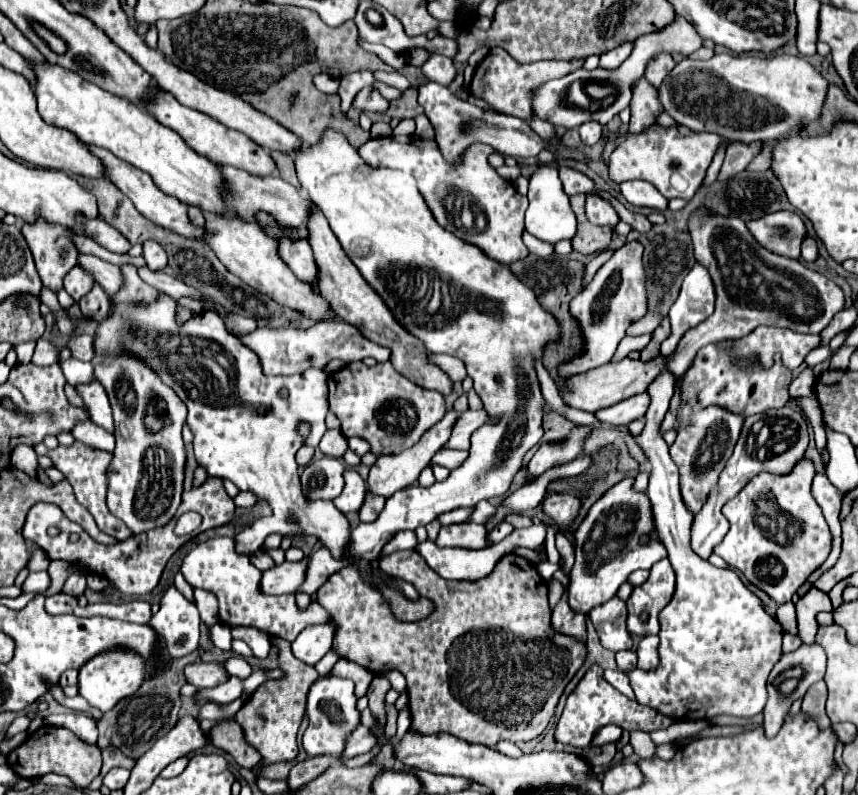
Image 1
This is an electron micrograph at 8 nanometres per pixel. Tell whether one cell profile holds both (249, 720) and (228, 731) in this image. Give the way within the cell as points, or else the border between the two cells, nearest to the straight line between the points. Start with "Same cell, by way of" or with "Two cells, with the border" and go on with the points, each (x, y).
Two cells, with the border (231, 719), (244, 729), (247, 741), (261, 754), (261, 765)

